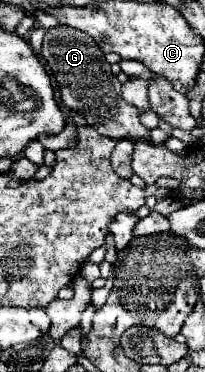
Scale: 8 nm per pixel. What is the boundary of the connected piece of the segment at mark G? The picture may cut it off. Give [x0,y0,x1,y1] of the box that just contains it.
[39,25,151,141]

